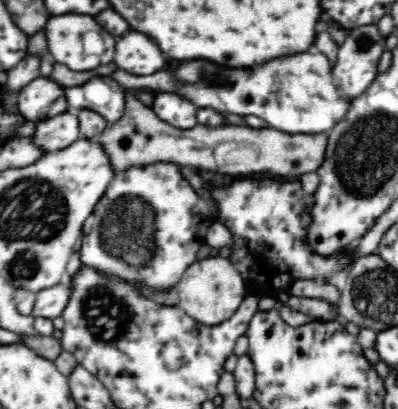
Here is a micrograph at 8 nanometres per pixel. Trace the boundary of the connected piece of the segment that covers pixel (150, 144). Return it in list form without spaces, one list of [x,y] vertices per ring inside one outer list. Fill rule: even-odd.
[[[125,89],[125,111],[117,123],[108,125],[103,133],[93,139],[105,148],[115,171],[129,169],[133,165],[149,163],[178,163],[191,165],[196,171],[207,169],[229,175],[250,175],[268,173],[300,177],[304,173],[317,171],[325,161],[328,134],[291,134],[271,127],[251,129],[251,127],[205,127],[196,125],[193,129],[179,129],[159,119],[159,116],[139,100],[135,91]]]

